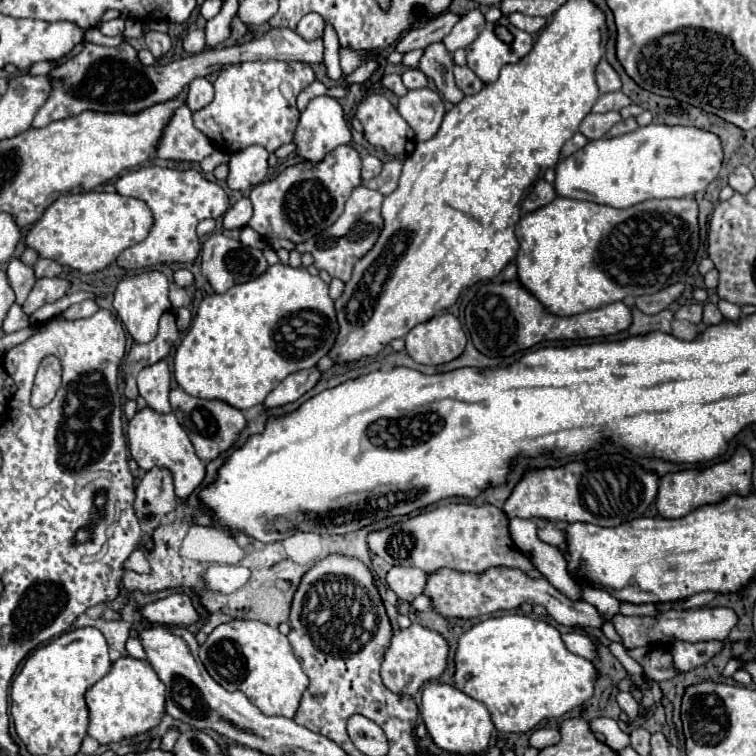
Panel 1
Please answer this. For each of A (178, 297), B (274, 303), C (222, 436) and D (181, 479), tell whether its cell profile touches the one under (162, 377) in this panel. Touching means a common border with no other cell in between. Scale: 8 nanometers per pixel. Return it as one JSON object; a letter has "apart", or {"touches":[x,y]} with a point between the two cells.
{"A":"apart","B":{"touches":[171,375]},"C":{"touches":[168,399]},"D":{"touches":[157,411]}}

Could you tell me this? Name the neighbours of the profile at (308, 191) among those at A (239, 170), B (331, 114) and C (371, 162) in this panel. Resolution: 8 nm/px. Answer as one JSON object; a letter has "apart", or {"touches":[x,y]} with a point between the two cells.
{"A":{"touches":[255,185]},"B":{"touches":[326,154]},"C":{"touches":[360,171]}}

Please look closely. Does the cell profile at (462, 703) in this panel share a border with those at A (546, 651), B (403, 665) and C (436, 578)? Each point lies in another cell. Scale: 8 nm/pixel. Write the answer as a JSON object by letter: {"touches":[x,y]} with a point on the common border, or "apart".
{"A":{"touches":[479,702]},"B":{"touches":[428,681]},"C":"apart"}

